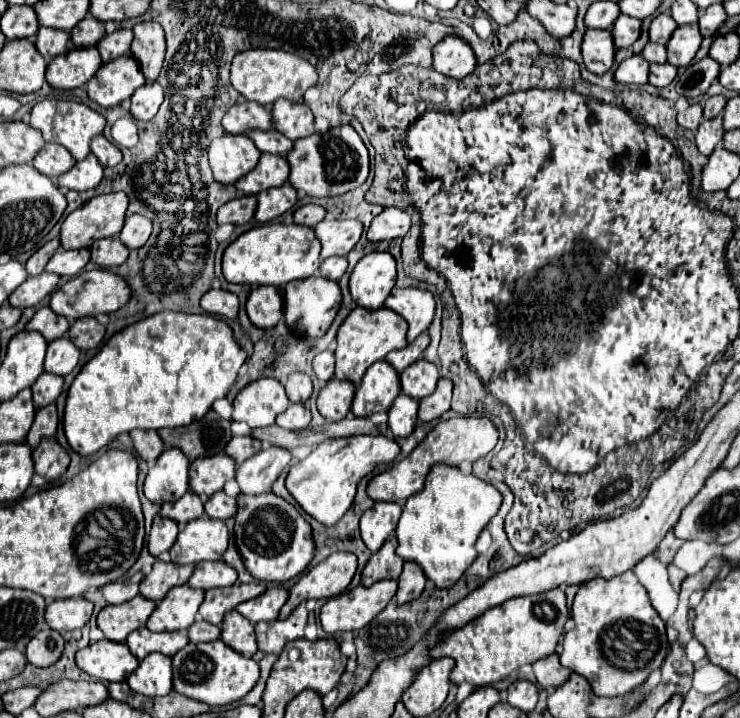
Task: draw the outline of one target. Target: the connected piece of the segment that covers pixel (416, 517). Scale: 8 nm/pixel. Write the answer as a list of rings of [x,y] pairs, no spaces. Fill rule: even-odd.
[[[436,464],[426,476],[424,490],[410,496],[402,508],[396,528],[396,554],[406,562],[416,562],[438,588],[452,588],[476,560],[476,540],[496,516],[500,504],[502,494],[490,482],[472,474],[466,476],[454,466]]]

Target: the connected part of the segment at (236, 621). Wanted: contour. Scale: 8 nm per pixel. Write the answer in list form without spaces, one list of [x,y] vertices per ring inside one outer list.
[[[230,612],[230,616],[226,616],[226,620],[222,622],[222,640],[226,646],[244,656],[254,656],[258,650],[254,624],[238,612]]]

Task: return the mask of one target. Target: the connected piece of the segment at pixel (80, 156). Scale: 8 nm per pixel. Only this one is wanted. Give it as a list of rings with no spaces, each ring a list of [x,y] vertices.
[[[40,100],[30,112],[30,126],[38,128],[46,142],[58,142],[70,150],[76,160],[84,160],[90,154],[90,140],[102,134],[106,126],[106,118],[88,108],[86,104],[74,100]]]

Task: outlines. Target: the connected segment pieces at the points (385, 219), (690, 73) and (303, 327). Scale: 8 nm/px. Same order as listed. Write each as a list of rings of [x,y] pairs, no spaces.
[[[384,208],[378,216],[374,216],[368,228],[368,240],[380,242],[380,240],[402,238],[408,232],[408,228],[410,228],[410,214],[406,210]]]
[[[710,56],[678,70],[676,76],[676,92],[686,98],[698,98],[706,94],[708,86],[712,84],[714,78],[718,78],[720,64],[712,60]]]
[[[312,276],[312,278],[304,278],[304,280],[292,280],[284,288],[286,326],[300,338],[312,338],[312,340],[320,338],[330,328],[334,316],[340,310],[340,304],[342,304],[342,294],[340,294],[340,286],[336,282],[320,278],[320,276]]]

